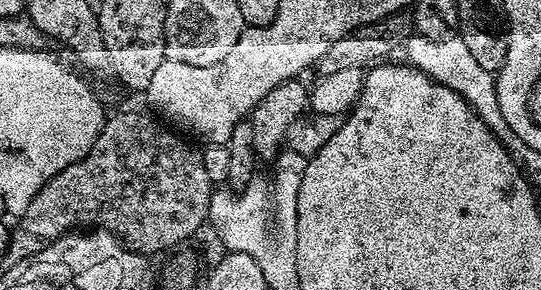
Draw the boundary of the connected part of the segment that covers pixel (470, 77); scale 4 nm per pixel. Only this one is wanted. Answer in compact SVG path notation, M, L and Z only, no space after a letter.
M414 34L411 38L407 38L403 49L403 60L404 63L430 76L435 82L455 90L455 94L459 94L474 108L481 121L493 131L495 138L501 142L504 148L512 149L518 143L515 130L511 130L511 126L507 126L507 118L503 118L503 110L499 110L494 73L483 70L483 66L479 66L479 62L475 62L471 50L467 50L467 45L461 41L460 36L455 35L443 42L435 42L434 39Z

